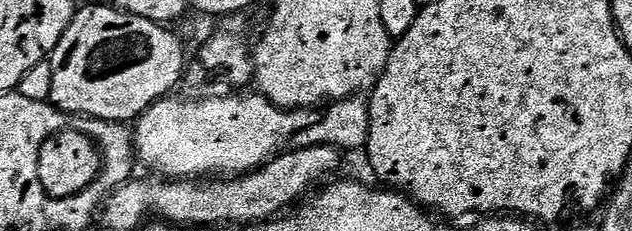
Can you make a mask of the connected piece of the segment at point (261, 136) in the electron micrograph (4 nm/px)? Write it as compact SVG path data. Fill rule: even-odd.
M254 90L230 95L234 96L206 96L203 100L163 98L155 102L138 117L138 129L135 127L132 132L137 159L163 172L166 178L234 178L262 167L267 160L273 160L297 134L299 117L293 111L277 108L268 97Z

